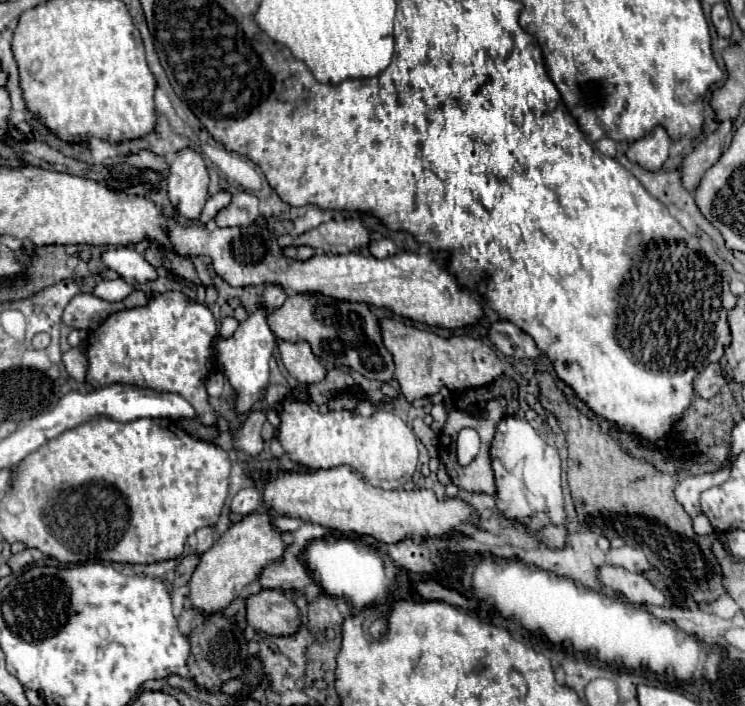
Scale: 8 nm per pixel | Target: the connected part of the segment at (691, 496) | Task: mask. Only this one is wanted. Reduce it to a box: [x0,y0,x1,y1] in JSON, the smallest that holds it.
[675,468,729,518]

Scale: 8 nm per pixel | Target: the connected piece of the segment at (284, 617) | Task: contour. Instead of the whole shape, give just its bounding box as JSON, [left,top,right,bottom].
[245,590,299,636]

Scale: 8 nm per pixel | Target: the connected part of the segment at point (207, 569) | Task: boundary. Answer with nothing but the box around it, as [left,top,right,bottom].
[189,514,285,612]

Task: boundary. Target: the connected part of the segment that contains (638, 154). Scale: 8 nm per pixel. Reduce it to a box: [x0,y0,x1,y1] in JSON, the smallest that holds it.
[625,126,673,170]

